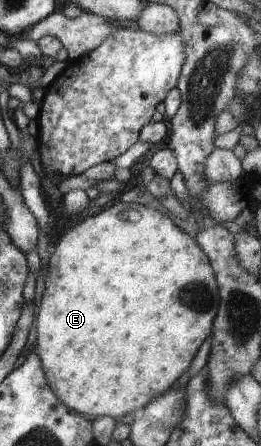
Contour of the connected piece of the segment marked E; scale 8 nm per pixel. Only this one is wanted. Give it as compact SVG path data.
M115 202L110 207L99 211L96 215L87 217L70 227L58 238L55 251L49 255L45 285L37 317L35 317L35 331L37 331L37 351L39 359L43 359L43 372L51 392L58 397L66 407L87 418L109 417L117 421L127 415L129 411L139 412L151 399L160 394L166 394L171 383L189 367L197 347L211 331L213 317L218 314L219 297L217 281L213 279L213 269L206 253L195 243L193 237L185 234L177 224L173 224L163 212L147 209L143 204Z

